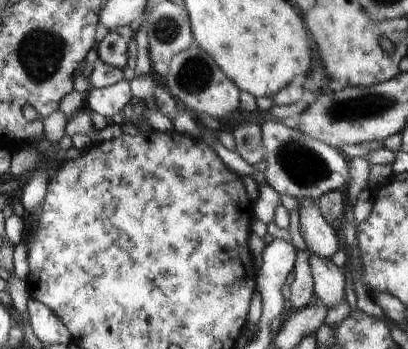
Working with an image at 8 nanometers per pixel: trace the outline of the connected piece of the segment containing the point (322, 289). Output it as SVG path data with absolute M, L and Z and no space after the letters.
M311 251L309 252L309 263L313 274L314 295L327 308L336 306L338 302L345 299L346 278L344 269L334 265L329 258L320 258Z

